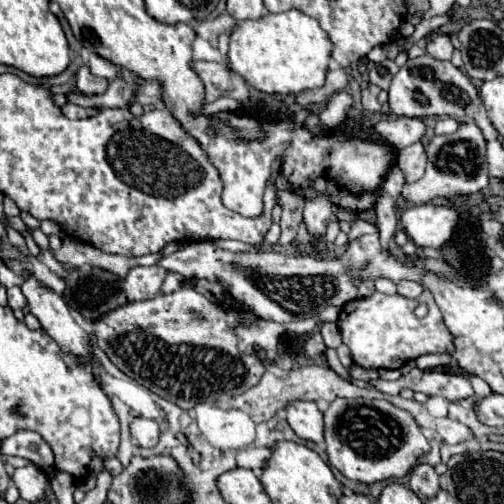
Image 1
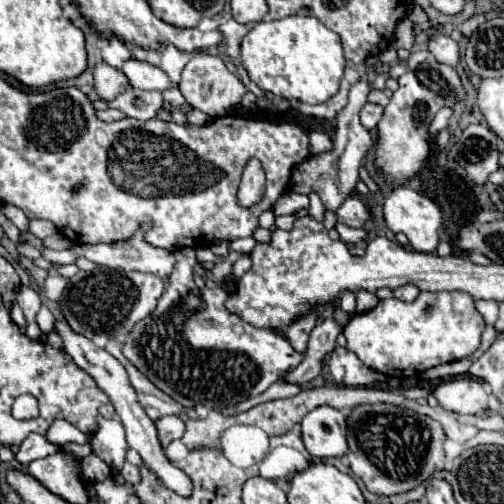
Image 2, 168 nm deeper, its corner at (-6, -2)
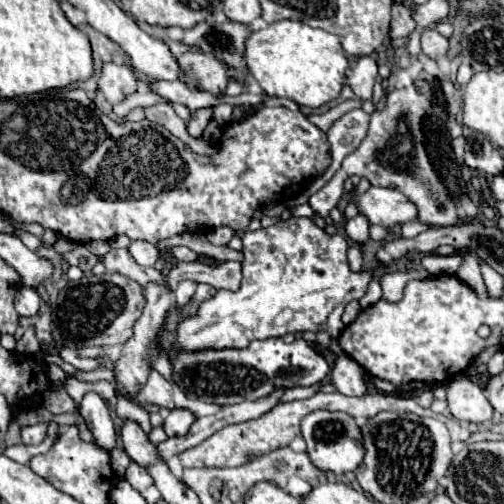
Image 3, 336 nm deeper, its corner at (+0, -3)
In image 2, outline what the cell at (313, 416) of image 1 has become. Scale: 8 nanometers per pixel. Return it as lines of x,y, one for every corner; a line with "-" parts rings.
317,406
301,420
301,434
313,458
343,456
347,452
345,416
331,406

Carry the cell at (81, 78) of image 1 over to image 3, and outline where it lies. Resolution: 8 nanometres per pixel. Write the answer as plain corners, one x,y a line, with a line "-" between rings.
105,63
99,79
99,91
111,105
121,103
125,97
137,91
137,77
129,65

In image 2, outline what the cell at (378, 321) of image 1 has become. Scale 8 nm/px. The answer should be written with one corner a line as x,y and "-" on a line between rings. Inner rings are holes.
421,292
409,304
397,298
379,300
373,310
351,316
343,334
347,348
355,352
365,366
393,378
415,378
431,366
471,356
479,348
483,330
485,322
469,294
-
427,306
433,306
433,312
425,312

